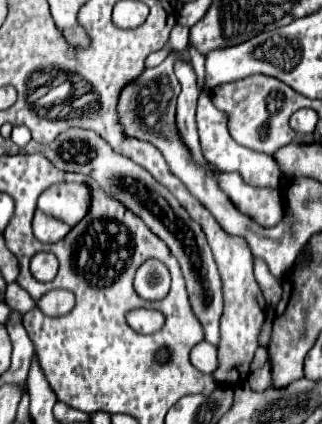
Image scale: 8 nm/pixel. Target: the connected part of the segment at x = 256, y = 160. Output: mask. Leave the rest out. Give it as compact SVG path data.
M202 90L198 100L196 109L196 121L197 127L199 127L199 137L201 137L201 147L203 147L203 155L205 159L215 165L215 167L221 167L221 171L237 171L243 181L251 187L259 187L259 189L275 189L283 195L285 199L285 191L289 187L289 179L287 175L279 169L277 161L273 155L267 155L267 153L257 153L257 151L251 151L247 147L241 147L229 133L229 117L227 113L219 111L213 103L211 103L211 97L209 97L209 91Z

